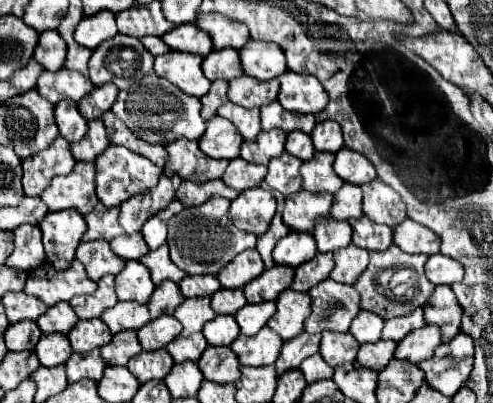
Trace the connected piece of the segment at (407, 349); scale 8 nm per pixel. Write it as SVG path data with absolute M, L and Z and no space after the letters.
M434 325L422 327L422 331L410 331L406 339L402 339L394 351L394 357L410 361L410 363L420 363L428 357L432 357L434 349L442 343L440 331Z

